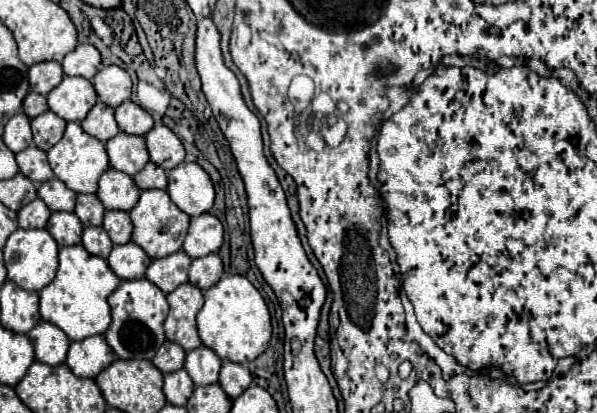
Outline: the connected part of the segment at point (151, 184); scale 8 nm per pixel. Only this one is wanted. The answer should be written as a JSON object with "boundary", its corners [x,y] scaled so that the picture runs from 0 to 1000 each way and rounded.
{"boundary":[[[245,395],[245,404],[224,424],[228,448],[241,462],[241,458],[278,458],[281,438],[278,438],[278,419],[271,404],[265,404],[261,395]]]}

